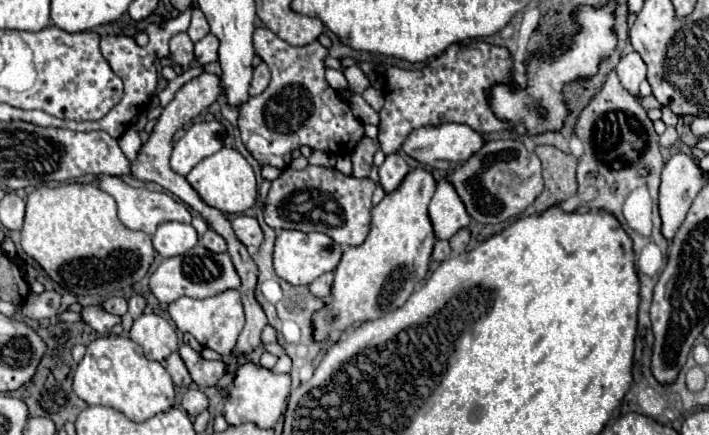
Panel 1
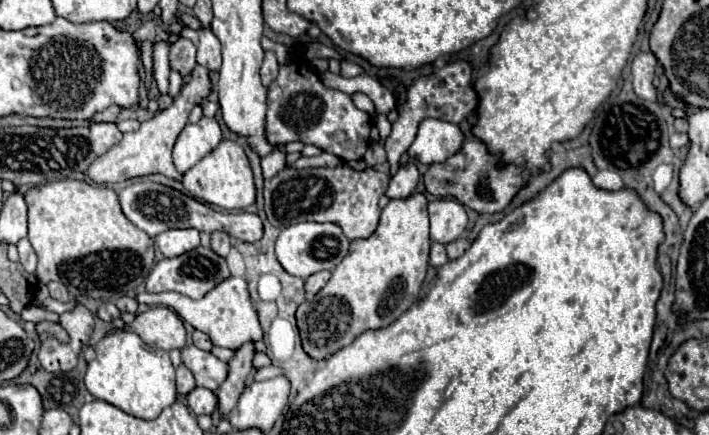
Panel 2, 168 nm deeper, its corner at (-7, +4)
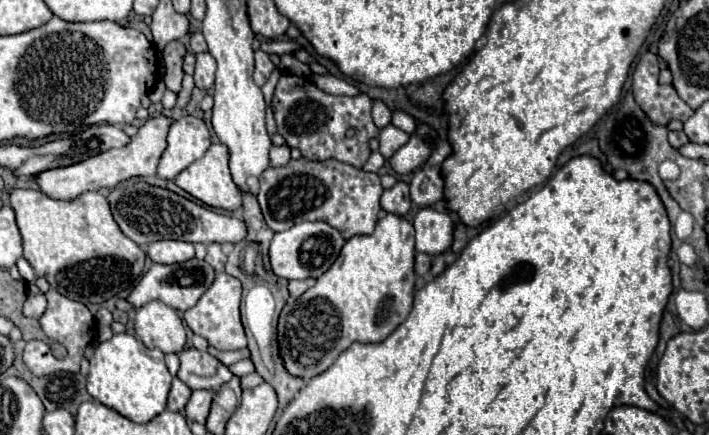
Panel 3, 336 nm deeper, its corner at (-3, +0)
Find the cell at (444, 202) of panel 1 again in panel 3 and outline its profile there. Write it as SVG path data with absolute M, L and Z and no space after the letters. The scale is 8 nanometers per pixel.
M423 208L417 212L413 226L415 226L415 238L417 238L417 244L415 244L417 252L435 256L451 248L455 226L449 214L439 212L435 208Z

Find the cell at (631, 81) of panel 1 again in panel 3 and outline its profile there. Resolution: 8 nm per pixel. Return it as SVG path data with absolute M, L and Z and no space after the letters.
M645 52L633 70L633 96L651 122L665 126L669 120L687 120L693 116L693 110L677 96L673 85L661 86L657 82L659 62L657 56Z

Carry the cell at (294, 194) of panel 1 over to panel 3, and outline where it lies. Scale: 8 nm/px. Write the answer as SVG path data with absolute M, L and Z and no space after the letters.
M299 158L279 168L269 166L259 182L259 206L267 226L275 232L287 230L299 222L317 220L323 220L337 228L345 240L353 236L367 236L375 230L377 214L381 210L379 196L383 192L377 174L369 174L339 160L313 162Z

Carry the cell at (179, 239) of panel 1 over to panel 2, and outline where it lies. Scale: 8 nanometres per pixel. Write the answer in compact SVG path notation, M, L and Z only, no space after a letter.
M193 228L187 230L167 230L155 238L155 244L163 252L165 258L181 256L183 252L191 252L199 246L199 232Z

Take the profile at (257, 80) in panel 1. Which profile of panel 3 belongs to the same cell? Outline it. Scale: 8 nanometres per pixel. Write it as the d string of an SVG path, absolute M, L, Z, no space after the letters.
M257 50L255 52L255 84L263 86L273 70L275 70L275 66L269 60L269 56L263 50Z

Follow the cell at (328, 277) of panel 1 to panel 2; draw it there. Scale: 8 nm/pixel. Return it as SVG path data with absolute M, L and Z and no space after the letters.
M321 270L321 272L311 274L311 276L305 280L305 292L307 292L307 294L319 292L319 288L323 288L323 284L327 284L329 278L331 278L331 272L329 272L329 270Z

